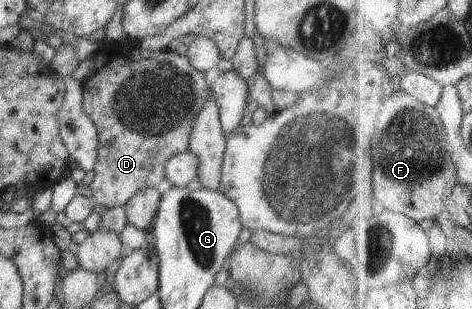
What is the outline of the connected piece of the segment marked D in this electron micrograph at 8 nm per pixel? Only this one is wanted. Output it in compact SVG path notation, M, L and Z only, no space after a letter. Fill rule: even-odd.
M127 40L123 43L107 43L103 41L103 45L99 47L94 57L94 67L89 71L89 74L82 80L82 101L83 111L87 117L93 121L98 133L97 146L97 163L95 164L93 182L90 185L93 192L92 198L95 204L106 207L107 210L113 207L124 206L138 191L141 189L155 188L159 190L159 185L165 181L165 163L174 155L183 153L188 150L189 136L193 129L194 119L197 119L199 111L203 109L205 101L209 99L210 87L205 81L205 72L197 71L187 59L187 56L177 54L173 50L144 50L138 42Z

